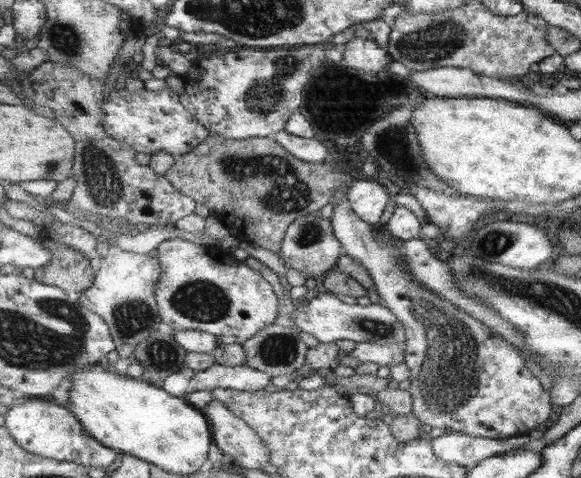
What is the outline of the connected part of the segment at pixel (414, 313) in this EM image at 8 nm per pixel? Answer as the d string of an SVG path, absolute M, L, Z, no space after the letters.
M343 186L336 191L332 204L334 209L330 219L334 226L334 236L342 242L344 253L350 254L369 269L379 297L408 329L405 361L412 370L409 390L413 393L414 415L429 426L498 440L529 435L538 425L548 426L554 407L550 401L550 393L542 387L540 379L526 367L526 360L520 350L494 333L479 319L440 298L440 295L428 290L424 283L416 281L405 265L403 253L399 251L401 241L397 239L395 243L385 243L378 240L376 228L353 211Z

